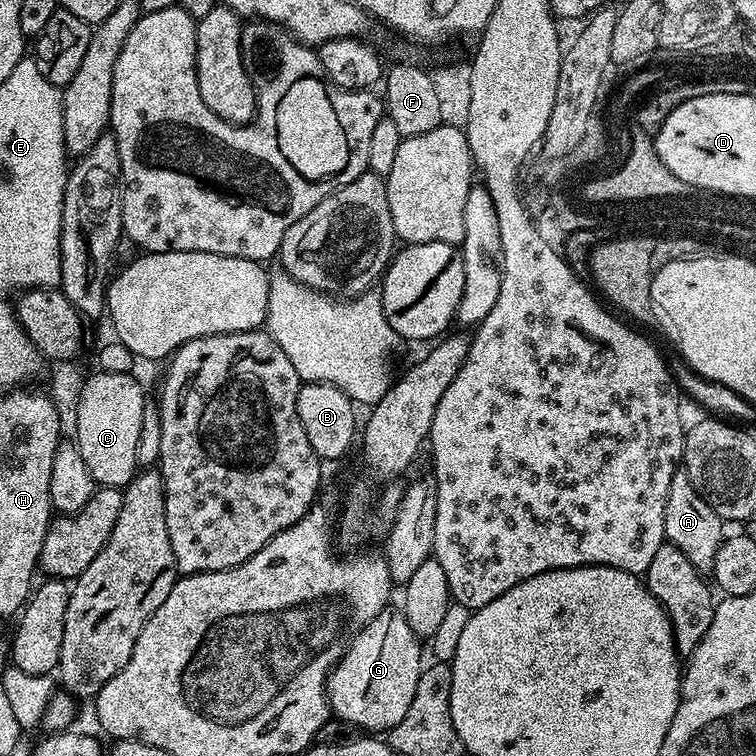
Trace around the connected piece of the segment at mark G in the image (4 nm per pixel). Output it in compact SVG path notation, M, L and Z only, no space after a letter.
M389 606L382 609L348 645L348 651L328 675L328 707L331 715L345 725L365 728L368 734L384 734L410 710L414 690L418 690L421 637L410 630L403 611Z

